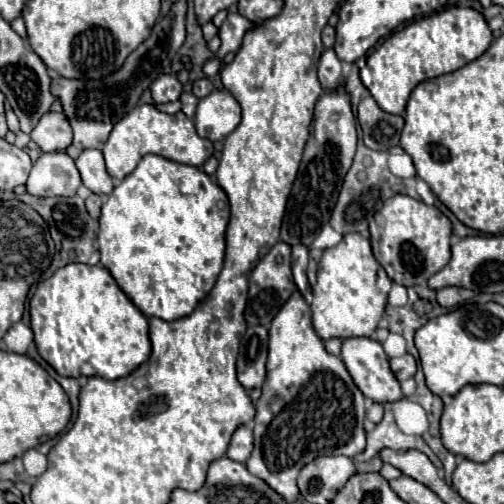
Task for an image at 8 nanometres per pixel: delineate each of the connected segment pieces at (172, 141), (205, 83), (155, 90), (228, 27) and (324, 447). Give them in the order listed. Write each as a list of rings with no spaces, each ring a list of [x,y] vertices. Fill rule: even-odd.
[[[137,105],[129,115],[125,115],[119,123],[115,123],[102,153],[105,163],[107,163],[107,173],[115,179],[123,179],[137,167],[139,159],[145,153],[161,155],[161,157],[177,161],[177,163],[199,167],[211,157],[213,145],[211,145],[211,141],[201,139],[197,135],[193,121],[187,119],[183,111],[179,111],[175,115],[167,115],[167,113],[159,111],[155,105]]]
[[[207,77],[193,83],[193,95],[195,95],[195,97],[205,97],[205,95],[209,95],[211,91],[213,91],[213,83],[211,83]]]
[[[161,75],[153,85],[151,85],[151,95],[155,103],[169,103],[177,101],[181,95],[183,87],[175,75]]]
[[[227,15],[225,23],[223,23],[221,29],[219,29],[221,49],[219,49],[217,57],[215,57],[215,61],[221,63],[221,59],[223,59],[225,53],[229,53],[229,51],[237,51],[237,49],[241,47],[241,43],[243,43],[245,33],[251,31],[253,27],[255,27],[255,25],[253,25],[249,19],[241,17],[241,15]]]
[[[293,291],[271,321],[267,381],[263,385],[263,395],[257,401],[253,451],[245,467],[287,503],[293,503],[299,497],[295,475],[303,463],[309,463],[319,455],[355,457],[363,451],[363,417],[363,393],[355,387],[343,361],[325,351],[323,341],[311,325],[311,311],[305,297],[301,291]],[[271,395],[279,395],[283,401],[269,405]]]

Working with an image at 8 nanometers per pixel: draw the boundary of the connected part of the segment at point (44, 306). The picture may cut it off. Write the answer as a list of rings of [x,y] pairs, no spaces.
[[[69,263],[39,283],[29,305],[39,355],[61,375],[121,379],[151,355],[147,317],[121,291],[105,267]]]

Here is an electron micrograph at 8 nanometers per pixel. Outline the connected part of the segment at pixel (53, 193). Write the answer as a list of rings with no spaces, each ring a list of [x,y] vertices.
[[[65,151],[43,153],[27,179],[27,193],[39,197],[73,197],[79,187],[81,175]]]

